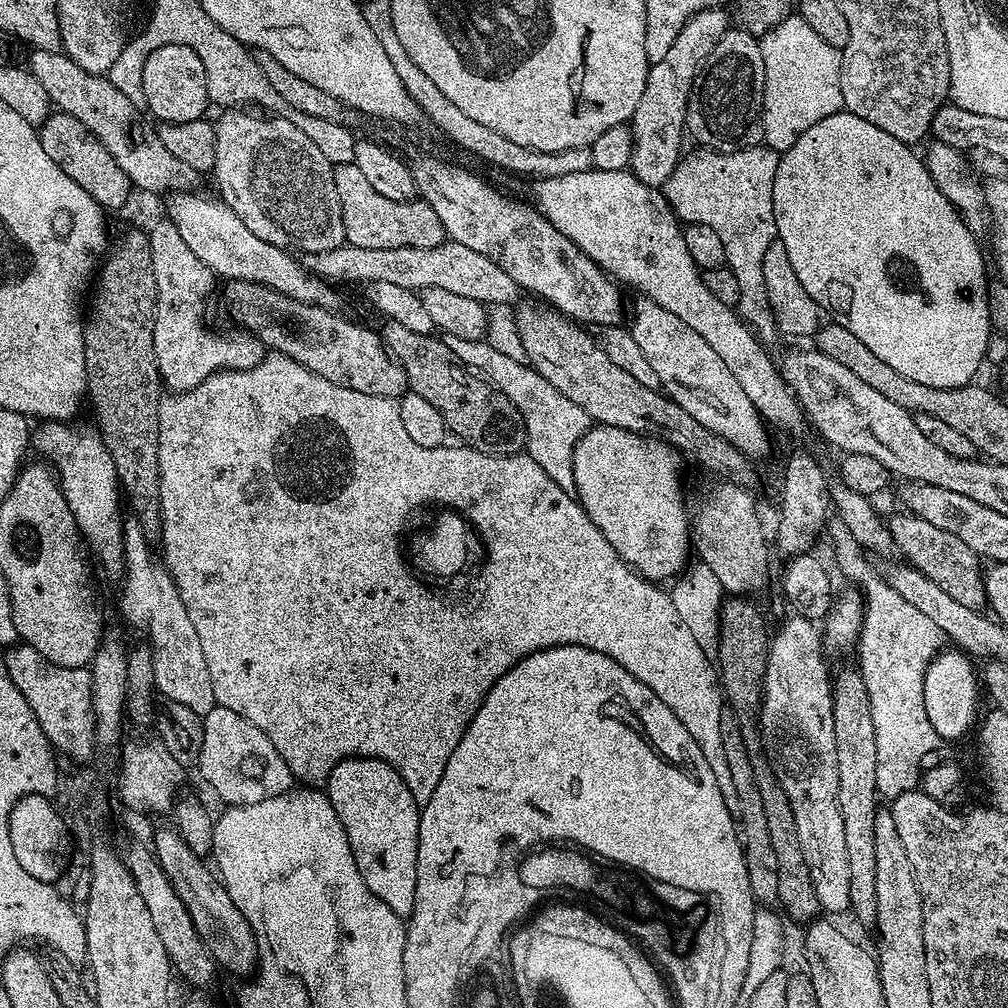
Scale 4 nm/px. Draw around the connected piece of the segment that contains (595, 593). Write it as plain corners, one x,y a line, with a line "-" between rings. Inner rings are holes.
274,351
265,354
262,362
258,362
258,366
246,370
229,368
222,372
215,372
212,376
207,376
201,384
191,388
189,392
165,395
160,402
160,421
158,422
158,474
160,475
160,535
158,540
159,543
164,543
164,552
162,548
163,562
168,568
168,573
174,578
174,582
178,586
178,594
182,598
182,606
186,606
186,614
190,614
190,622
194,622
198,642
202,642
202,654
206,658
206,666
210,670
210,682
214,686
214,698
217,705
226,710
234,710
234,714
242,714
242,718
246,718
246,722
254,722
254,726
258,726
258,730
262,730
262,734
266,734
266,738
270,738
270,742
274,742
274,750
278,750
278,754
282,754
282,758
286,758
286,766
290,766
293,777
301,785
323,785
327,781
330,770
334,770
334,766
338,766
338,762
342,762
351,756
369,756
394,766
394,770
398,770
398,774
406,782
410,794
414,794
417,804
423,806
426,802
430,802
430,794
434,794
434,790
438,787
438,781
442,778
442,770
446,770
446,762
450,762
450,754
454,754
454,746
458,746
458,742
462,742
462,734
466,734
474,714
480,708
480,703
484,701
488,691
494,686
494,682
498,682
498,678
502,678
502,674
506,674
511,668
515,668
518,661
530,654
554,646
577,644
578,646
586,646
590,650
598,650
598,654
606,654
606,658
614,658
614,662
618,662
618,666
622,666
630,674
634,674
634,678
638,678
638,682
650,686
650,690
654,690
654,694
658,698
662,698
662,702
666,702
666,706
670,706
670,710
674,710
678,722
682,722
682,726
686,726
686,730
690,730
690,738
694,738
694,742
698,742
702,754
706,754
706,763
709,764
710,770
714,770
714,778
718,778
718,786
722,790
726,810
730,810
730,814
734,818
739,817
738,791
734,788
730,770
726,767
726,754
722,754
722,734
720,733
722,689
717,669
714,667
713,661
712,664
708,661
708,656
715,657
720,650
720,610
724,607
726,599
724,587
722,582
718,582
718,577
715,576
714,570
710,570
710,566
697,563
693,572
691,570
685,571
671,585
671,587
673,586
671,600
660,589
663,587
659,583
645,580
643,576
629,568
627,562
614,550
614,546
610,546
610,542
606,542
606,538
602,538
602,530
598,530
598,526
594,526
594,522
590,522
586,510
573,495
576,490
574,484
574,450
577,442
588,433
588,430
589,428
526,430
526,456
529,456
532,460
524,460
525,458
493,458
475,452
475,450
467,446
456,446
460,448
418,446
418,442
413,442
410,439
410,434
406,434
406,429
402,427
402,414
396,400
378,398
374,394
358,394
358,390
350,390
338,386
334,382
326,382
326,378
322,378
318,374
306,370
306,366
294,362
294,358
283,356
280,352
-
427,504
441,504
439,506
441,509
459,512
474,529
475,535
476,532
480,535
480,540
484,543
485,550
488,551
488,557
484,560
484,569
481,570
480,577
473,582
472,589
461,600
451,600
448,596
440,597
434,589
427,588
419,580
421,577
414,571
409,557
407,555
404,557
404,531
408,528
408,519
419,508
424,508

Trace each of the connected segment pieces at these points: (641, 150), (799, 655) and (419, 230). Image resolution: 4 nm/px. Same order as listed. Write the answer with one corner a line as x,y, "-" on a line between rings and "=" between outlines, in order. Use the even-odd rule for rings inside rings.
703,8
694,18
682,26
678,38
674,38
670,50
657,64
651,65
646,78
646,90
634,110
630,121
632,129
632,160
630,170
642,182
652,188
660,188
670,178
680,161
682,149
680,139
686,136
685,128
688,118
688,97
700,74
700,68
710,50
722,42
730,30
727,11
724,8
=
792,614
792,617
781,626
780,629
775,629
774,635
771,637
770,643
768,645
768,665
764,671
764,686
762,689
762,699
760,701
760,718
758,721
758,727
760,730
760,737
764,743
764,753
770,758
770,766
774,770
774,774
778,778
778,782
782,786
782,790
786,790
786,798
790,798
790,810
794,810
794,823
798,825
798,842
802,846
802,856
806,858
806,866
810,866
810,876
814,882
814,892
818,894
820,899
821,909
825,913
828,912
848,912
850,908
850,857
846,851
846,829
842,826
842,810
838,810
838,750
834,750
834,710
832,709
832,680
830,679
830,674
828,676
828,666
824,662
826,660
826,653
824,651
824,646
821,644
821,629
817,627
813,621
807,620
804,616
799,614
=
356,164
335,165
334,190
338,192
338,202
342,206
344,239
349,244
366,246
366,250
394,250
398,246
433,248
445,243
444,226
426,201
417,198
394,202
378,194

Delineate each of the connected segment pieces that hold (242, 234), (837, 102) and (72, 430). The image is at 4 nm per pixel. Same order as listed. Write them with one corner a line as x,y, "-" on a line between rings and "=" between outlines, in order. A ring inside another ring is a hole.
200,190
175,193
169,199
172,201
168,204
166,216
174,222
174,226
178,226
178,234
182,234
190,251
202,258
202,262
206,262
206,266
210,266
217,277
225,281
241,280
261,284
270,290
278,290
278,294
286,294
286,298
294,298
319,308
336,310
341,307
340,296
332,289
335,287
329,281
308,271
291,251
270,242
262,242
262,238
253,234
246,222
242,222
242,218
230,210
230,206
226,206
215,195
212,196
203,196
=
798,14
787,16
774,30
759,37
759,42
764,63
764,105
760,111
763,143
783,154
814,122
844,108
840,52
830,42
822,42
=
46,420
34,432
34,448
37,448
60,481
60,489
74,514
74,522
80,527
80,535
87,547
108,572
123,573
124,566
124,520
120,516
122,489
116,476
114,458
95,427
87,428
77,422

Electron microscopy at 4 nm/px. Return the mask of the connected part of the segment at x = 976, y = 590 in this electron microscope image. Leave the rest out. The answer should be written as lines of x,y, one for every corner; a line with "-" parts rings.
900,510
897,516
887,517
886,523
892,535
893,545
904,554
903,559
922,574
926,574
926,578
930,578
930,582
936,583
944,593
950,594
950,598
956,599
962,606
980,610
987,605
987,592
984,589
985,569
980,568
981,557
977,556
974,550
970,550
970,546
966,546
966,542
961,542
955,534
949,534
947,530
933,526
932,523
926,522
926,518
918,518
907,510

